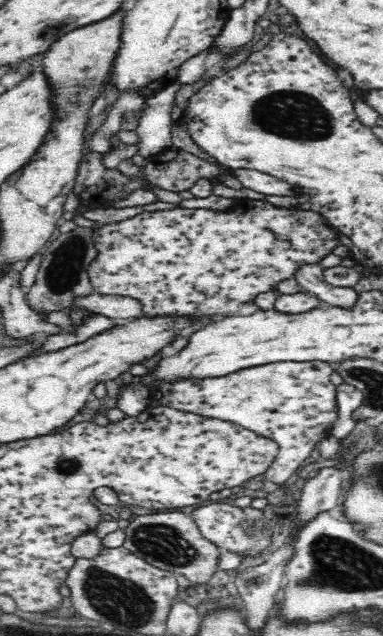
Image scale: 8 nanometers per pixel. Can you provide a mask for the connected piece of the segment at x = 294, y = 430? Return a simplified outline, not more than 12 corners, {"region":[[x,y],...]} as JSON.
{"region":[[266,364],[152,392],[275,440],[286,480],[338,418],[333,364]]}

